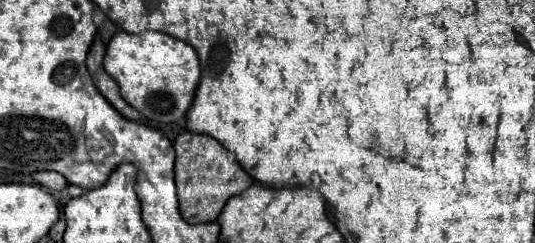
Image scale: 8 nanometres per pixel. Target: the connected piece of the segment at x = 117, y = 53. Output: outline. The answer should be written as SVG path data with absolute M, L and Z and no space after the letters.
M119 31L107 45L103 67L113 79L117 79L123 99L149 117L149 121L159 123L179 123L185 119L201 79L197 51L189 43L157 31L145 31L139 35Z

